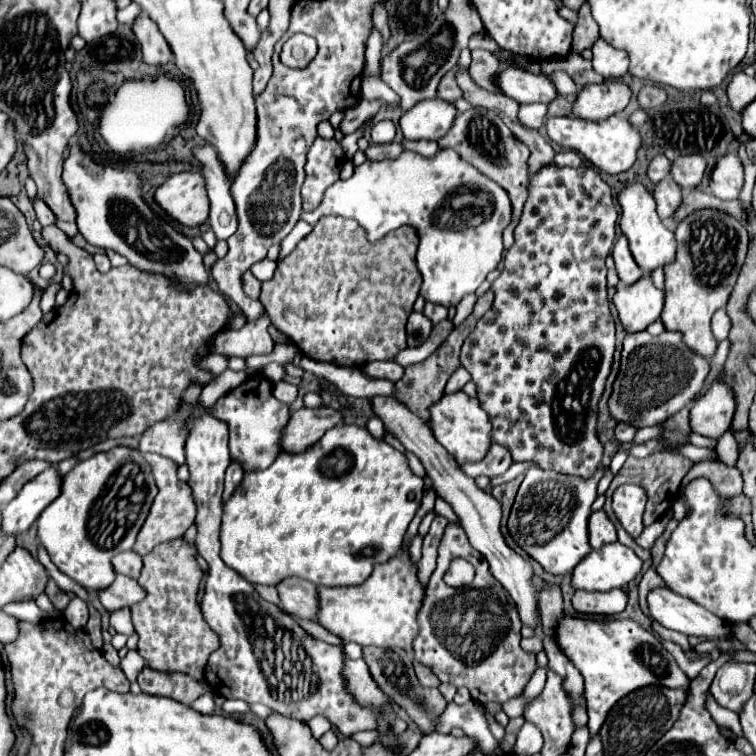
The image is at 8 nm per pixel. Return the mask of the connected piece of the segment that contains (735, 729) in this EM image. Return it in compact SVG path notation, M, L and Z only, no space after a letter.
M709 691L706 701L707 710L719 726L730 729L736 737L744 737L737 713L719 706Z

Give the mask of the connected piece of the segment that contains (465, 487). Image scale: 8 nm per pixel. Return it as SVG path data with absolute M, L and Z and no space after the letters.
M375 396L371 406L373 406L373 412L383 420L385 430L391 432L409 452L413 452L421 460L421 464L427 470L427 476L433 482L435 492L451 504L453 512L461 520L461 526L463 526L465 534L469 536L471 546L483 554L483 558L487 560L487 564L491 568L491 574L511 594L521 622L525 626L539 628L541 620L539 620L539 608L537 608L535 586L533 586L535 574L533 574L531 564L523 556L513 552L501 534L501 504L491 494L477 488L475 480L471 480L469 476L463 476L463 472L459 472L459 464L455 464L455 460L451 460L451 454L435 440L435 436L431 436L431 428L419 416L415 416L403 402L399 402L393 396Z

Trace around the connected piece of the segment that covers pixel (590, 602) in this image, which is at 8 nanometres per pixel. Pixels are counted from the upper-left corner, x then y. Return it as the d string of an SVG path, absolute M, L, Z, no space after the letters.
M611 590L611 592L575 592L573 594L573 608L579 614L601 614L601 616L613 616L625 610L627 606L627 594L623 590Z

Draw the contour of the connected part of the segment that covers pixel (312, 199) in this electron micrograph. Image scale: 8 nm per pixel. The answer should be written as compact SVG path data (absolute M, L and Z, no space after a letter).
M323 138L313 142L305 164L305 184L301 188L303 212L311 212L321 204L323 192L339 180L339 166L343 162L345 154L339 148L339 142Z

